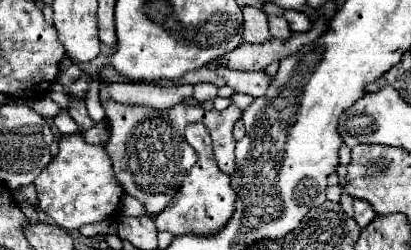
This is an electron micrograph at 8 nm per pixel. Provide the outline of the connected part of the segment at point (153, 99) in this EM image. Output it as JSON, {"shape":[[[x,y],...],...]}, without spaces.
{"shape":[[[110,84],[100,90],[100,100],[118,100],[122,104],[146,104],[154,108],[170,108],[180,104],[184,98],[192,98],[192,86],[160,88],[152,84]]]}

